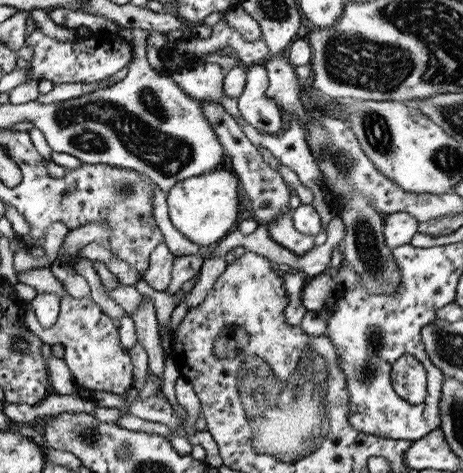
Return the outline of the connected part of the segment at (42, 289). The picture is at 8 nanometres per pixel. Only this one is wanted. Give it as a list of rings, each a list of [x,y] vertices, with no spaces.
[[[49,268],[27,269],[24,273],[16,273],[16,279],[18,283],[33,287],[36,293],[54,293],[60,297],[58,317],[50,328],[42,328],[39,325],[31,307],[25,311],[22,320],[26,328],[36,335],[41,343],[60,344],[64,347],[61,359],[66,363],[76,385],[89,389],[91,393],[96,391],[118,395],[132,393],[130,357],[120,344],[115,323],[110,316],[102,313],[98,304],[89,297],[82,299],[70,297]]]

